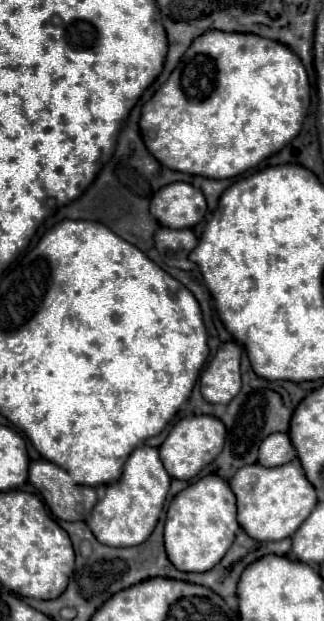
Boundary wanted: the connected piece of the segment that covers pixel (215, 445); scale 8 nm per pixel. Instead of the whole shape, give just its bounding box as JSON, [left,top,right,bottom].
[159,415,225,479]

